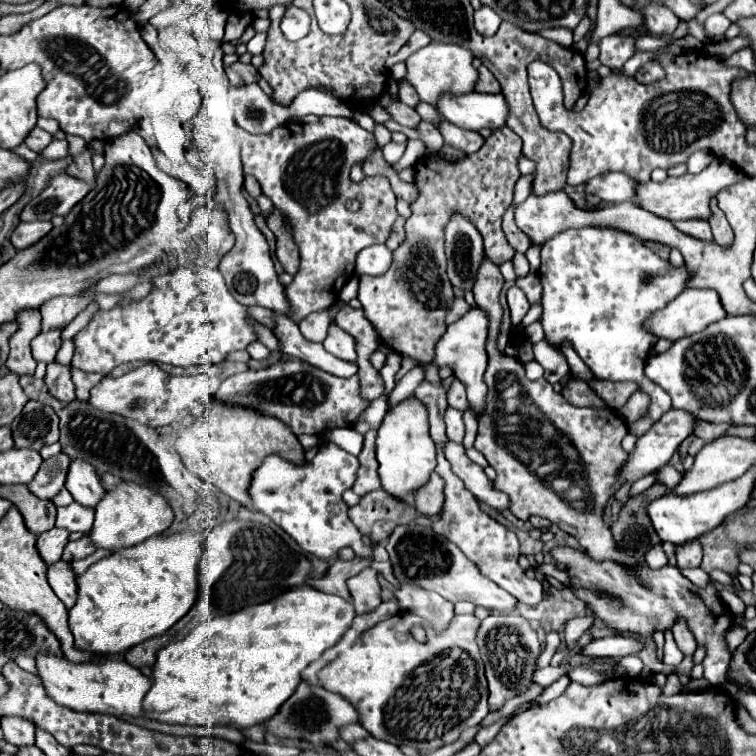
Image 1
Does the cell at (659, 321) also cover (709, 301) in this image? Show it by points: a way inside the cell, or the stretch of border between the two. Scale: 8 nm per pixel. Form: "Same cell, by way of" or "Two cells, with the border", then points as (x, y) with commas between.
Same cell, by way of (685, 319)

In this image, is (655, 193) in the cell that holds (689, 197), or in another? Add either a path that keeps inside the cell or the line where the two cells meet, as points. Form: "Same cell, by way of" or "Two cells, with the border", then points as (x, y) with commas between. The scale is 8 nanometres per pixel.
Same cell, by way of (673, 193)

